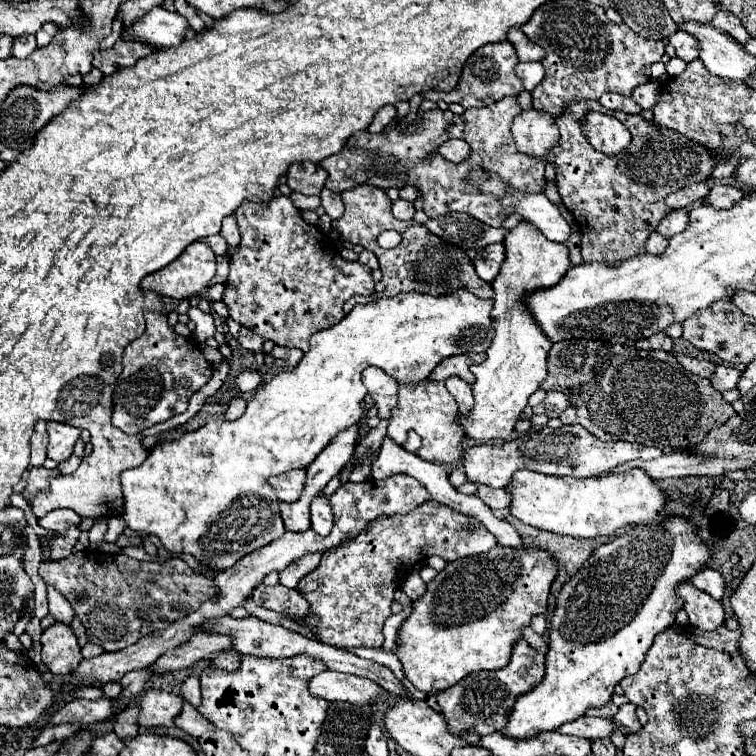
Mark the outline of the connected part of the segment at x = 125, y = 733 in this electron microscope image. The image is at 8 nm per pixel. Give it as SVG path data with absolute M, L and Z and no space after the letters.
M129 705L125 707L121 713L117 713L115 717L115 733L119 737L135 737L139 733L137 727L137 717L139 717L139 707L137 705Z

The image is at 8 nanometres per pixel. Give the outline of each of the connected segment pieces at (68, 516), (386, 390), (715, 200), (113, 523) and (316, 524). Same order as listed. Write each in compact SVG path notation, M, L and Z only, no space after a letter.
M53 509L45 517L39 519L39 525L45 527L45 529L63 533L65 529L79 527L81 525L81 517L75 511L71 511L71 509Z
M369 367L363 373L363 383L371 395L371 399L377 403L379 417L389 419L391 409L397 407L397 393L399 393L399 383L389 377L387 373L381 373L377 367Z
M715 185L707 195L705 203L713 209L729 209L735 201L739 201L745 193L733 185Z
M121 515L109 517L109 529L107 529L107 533L105 533L105 541L107 541L107 543L115 543L115 539L123 533L125 527L127 527L127 525L125 525L125 521L123 521Z
M315 497L311 503L311 529L315 529L319 535L327 535L331 527L333 527L333 511L329 499Z

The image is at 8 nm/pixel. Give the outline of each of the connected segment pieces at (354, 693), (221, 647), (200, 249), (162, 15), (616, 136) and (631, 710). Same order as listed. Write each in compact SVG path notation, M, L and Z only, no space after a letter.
M323 671L309 681L309 691L325 701L345 701L353 705L371 705L375 699L391 701L391 695L385 693L377 683L365 681L365 677Z
M197 633L193 635L193 639L189 639L185 645L161 655L155 661L155 673L163 675L169 671L177 671L177 669L185 669L195 665L201 659L209 659L209 655L215 653L223 653L227 649L231 649L233 641L229 641L229 637L223 637L221 633Z
M191 243L173 263L153 275L147 275L141 281L141 287L175 299L197 295L215 275L215 257L217 255L207 243Z
M163 7L151 9L143 19L139 19L129 29L125 27L123 35L139 39L149 45L161 45L161 47L175 47L183 41L185 33L191 29L189 21L177 13L167 11Z
M589 112L581 123L581 129L589 145L609 157L617 157L617 153L625 153L625 149L629 149L629 129L625 129L625 125L607 114Z
M633 703L621 705L619 711L617 711L615 721L621 723L623 727L627 727L629 731L639 731L639 729L641 729L641 723L639 723L639 719L637 719L637 715L635 715L635 709L637 709L637 707L635 707Z

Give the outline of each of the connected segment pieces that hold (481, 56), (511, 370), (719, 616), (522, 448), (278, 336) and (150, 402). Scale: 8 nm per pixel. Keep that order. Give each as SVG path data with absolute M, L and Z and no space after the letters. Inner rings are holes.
M501 41L501 43L491 43L491 45L483 45L479 47L465 63L461 79L457 83L457 87L449 93L421 93L423 99L429 101L445 101L445 103L459 103L465 109L469 107L485 107L493 101L499 101L501 97L517 97L523 91L523 85L519 81L519 77L515 75L513 67L519 63L515 49L509 41Z
M519 223L505 237L505 265L501 267L497 279L491 283L495 289L495 337L487 349L487 361L481 365L471 365L471 371L477 377L473 385L475 405L467 419L459 417L467 437L477 441L507 439L523 415L529 397L541 387L543 379L547 377L547 353L553 343L533 321L533 315L527 307L527 297L539 289L555 285L555 281L565 277L569 267L571 261L567 245L551 243L539 229L535 229L535 225ZM527 257L533 259L527 261Z
M685 581L677 587L677 595L685 601L683 609L689 615L689 623L693 627L705 629L705 631L713 631L719 625L723 625L725 621L725 613L723 613L723 605L709 597L709 593L701 593L701 589L693 589L691 581Z
M563 425L561 429L533 429L531 433L515 439L515 441L493 441L475 445L465 451L463 467L467 479L473 483L485 483L491 487L507 487L513 479L515 471L531 469L545 475L569 475L569 477L591 477L607 473L627 461L633 461L641 455L645 445L629 443L629 441L601 441L587 433L581 425Z
M273 197L269 203L253 203L253 201L243 201L241 207L235 211L235 217L237 217L237 225L239 225L239 231L241 231L241 247L239 247L239 253L233 255L229 259L229 277L227 277L227 283L225 283L225 295L223 295L223 301L227 303L229 307L229 317L235 319L237 323L241 323L243 327L251 329L253 333L261 335L263 339L269 339L273 341L275 345L281 345L281 347L297 347L301 351L309 349L309 337L325 327L331 327L335 325L337 321L341 321L345 317L345 311L343 311L343 303L347 299L351 299L353 295L373 295L375 293L375 283L373 283L373 277L371 277L371 269L367 265L361 265L359 261L345 261L341 255L339 255L339 249L335 245L335 241L329 241L329 237L315 225L309 225L303 221L301 217L301 211L291 203L289 197Z
M147 309L145 321L145 333L125 349L123 373L117 379L113 395L113 425L123 433L133 435L183 413L191 395L197 393L213 373L213 367L205 361L199 345L173 331L167 323L167 313Z

